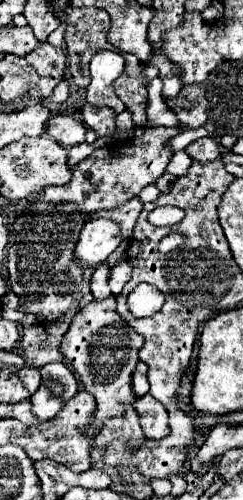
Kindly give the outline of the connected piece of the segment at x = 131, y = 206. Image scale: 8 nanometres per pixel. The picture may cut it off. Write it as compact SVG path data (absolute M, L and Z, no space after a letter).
M133 197L129 203L123 203L121 207L115 207L115 209L97 211L93 217L111 217L121 227L124 240L129 241L132 239L133 229L135 229L141 209L143 209L143 203L137 197Z

